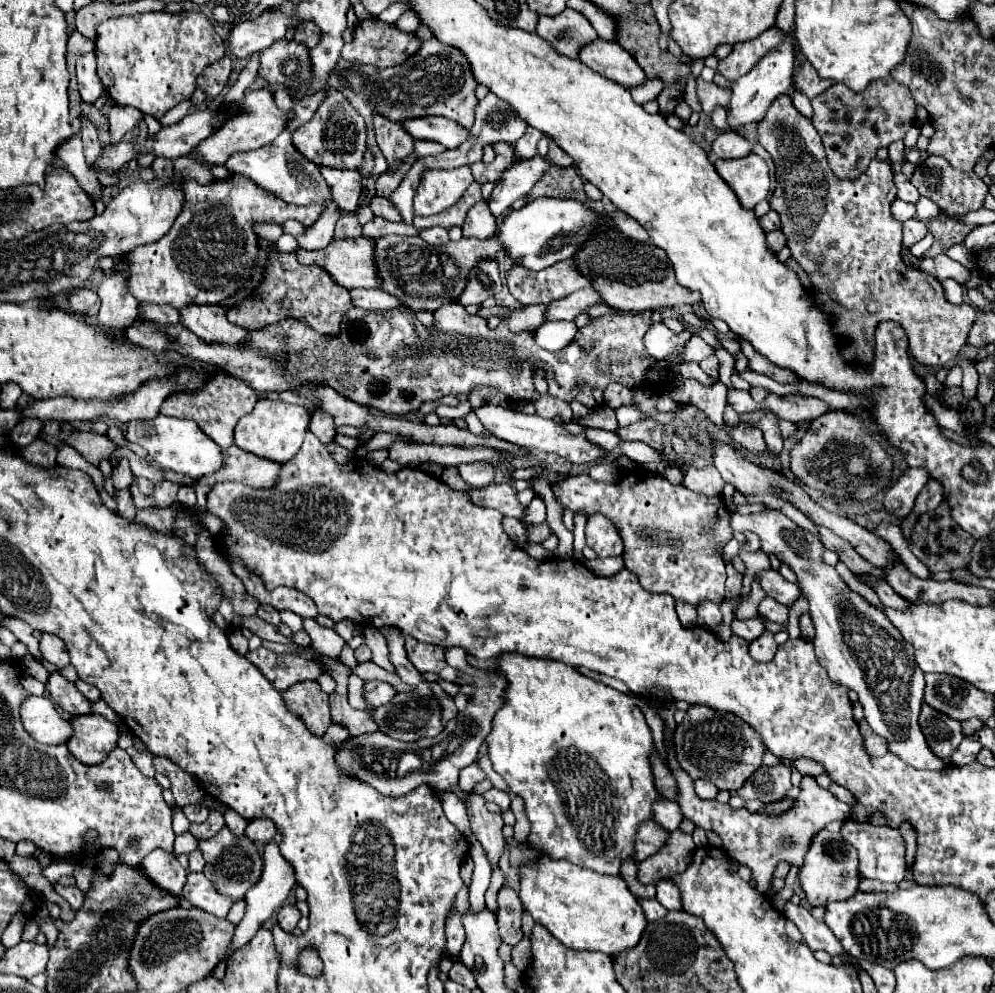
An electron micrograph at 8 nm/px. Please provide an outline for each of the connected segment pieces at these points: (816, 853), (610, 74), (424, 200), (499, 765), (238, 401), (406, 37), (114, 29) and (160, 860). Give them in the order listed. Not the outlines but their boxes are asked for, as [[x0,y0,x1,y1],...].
[[800,830,858,906],[578,38,646,90],[414,166,474,216],[486,652,658,876],[160,372,258,450],[342,22,422,68],[96,12,224,118],[140,850,186,896]]

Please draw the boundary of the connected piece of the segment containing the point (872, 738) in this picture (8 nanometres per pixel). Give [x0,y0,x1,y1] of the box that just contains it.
[858,718,888,756]

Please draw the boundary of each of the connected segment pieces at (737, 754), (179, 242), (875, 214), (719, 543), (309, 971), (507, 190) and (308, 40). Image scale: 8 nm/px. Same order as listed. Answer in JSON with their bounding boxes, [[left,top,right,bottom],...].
[[674,706,766,792],[128,176,322,308],[758,94,976,368],[552,468,734,606],[298,948,324,976],[488,156,552,218],[294,22,320,50]]

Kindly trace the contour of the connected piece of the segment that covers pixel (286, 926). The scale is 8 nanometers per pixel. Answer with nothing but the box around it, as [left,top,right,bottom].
[278,904,300,932]

